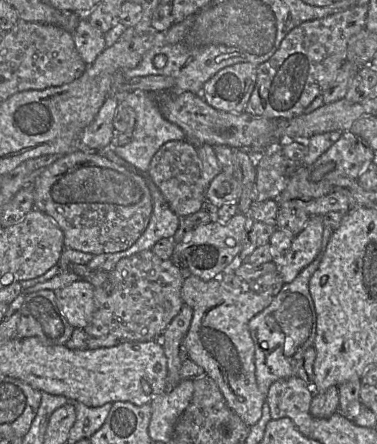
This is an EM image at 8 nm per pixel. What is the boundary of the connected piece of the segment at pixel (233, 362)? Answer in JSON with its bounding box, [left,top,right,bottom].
[181,276,273,426]

